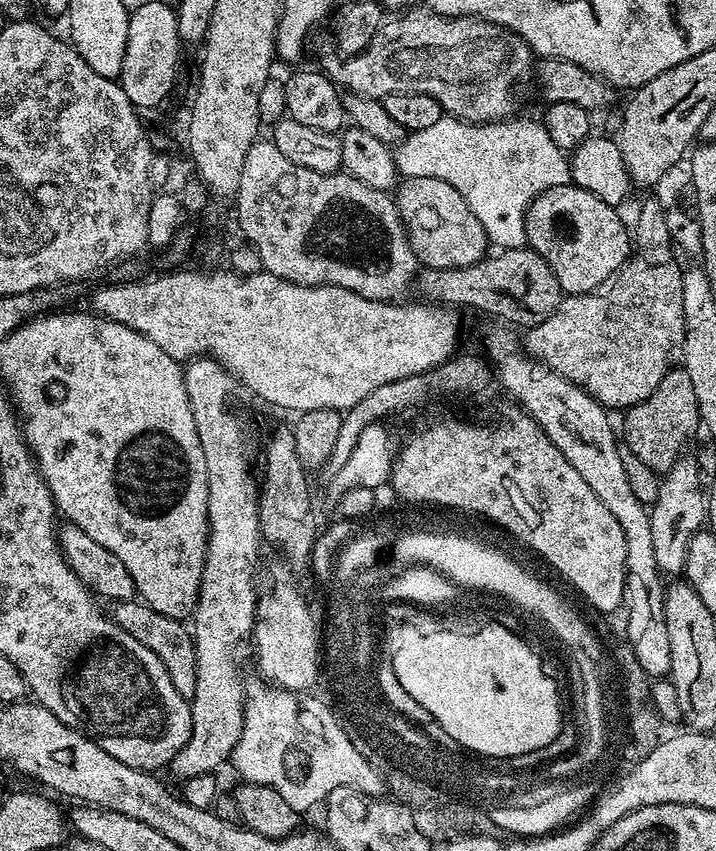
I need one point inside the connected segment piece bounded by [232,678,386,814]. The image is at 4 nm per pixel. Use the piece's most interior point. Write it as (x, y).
(291, 741)

